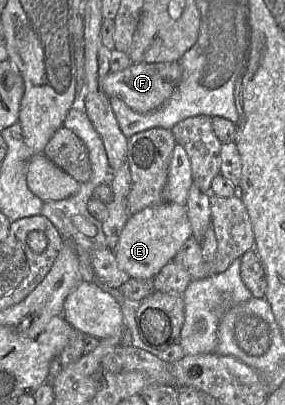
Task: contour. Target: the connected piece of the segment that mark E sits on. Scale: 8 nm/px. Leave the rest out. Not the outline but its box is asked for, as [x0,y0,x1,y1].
[114,202,192,279]

